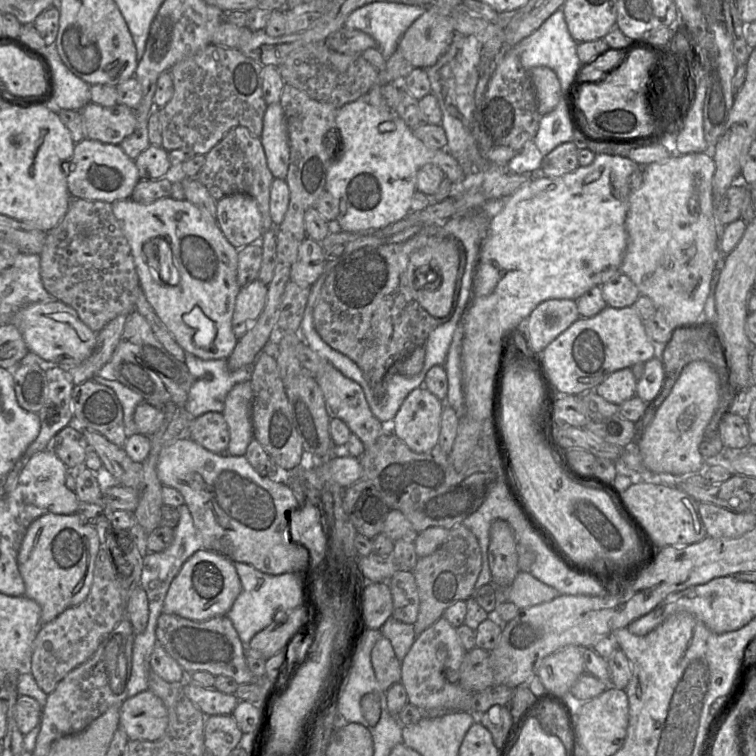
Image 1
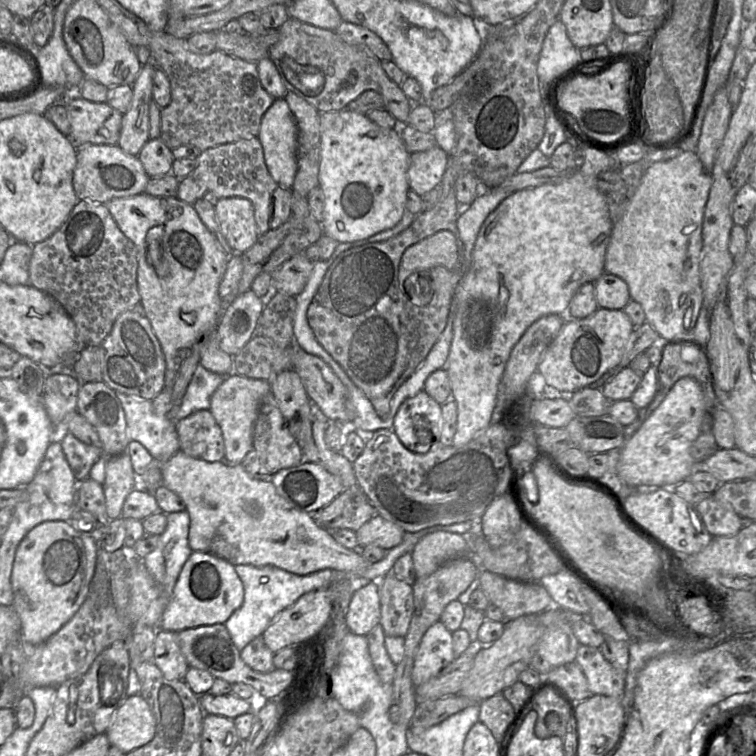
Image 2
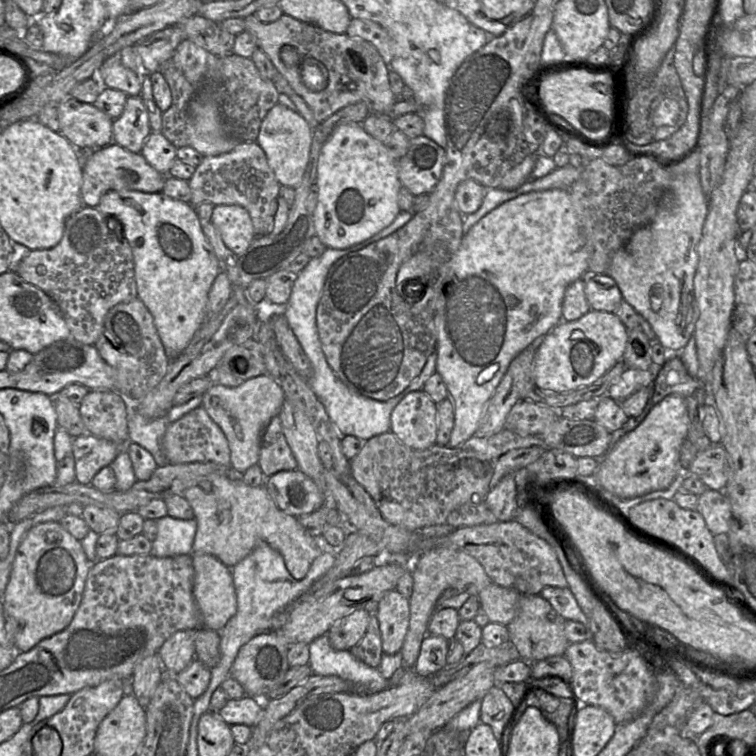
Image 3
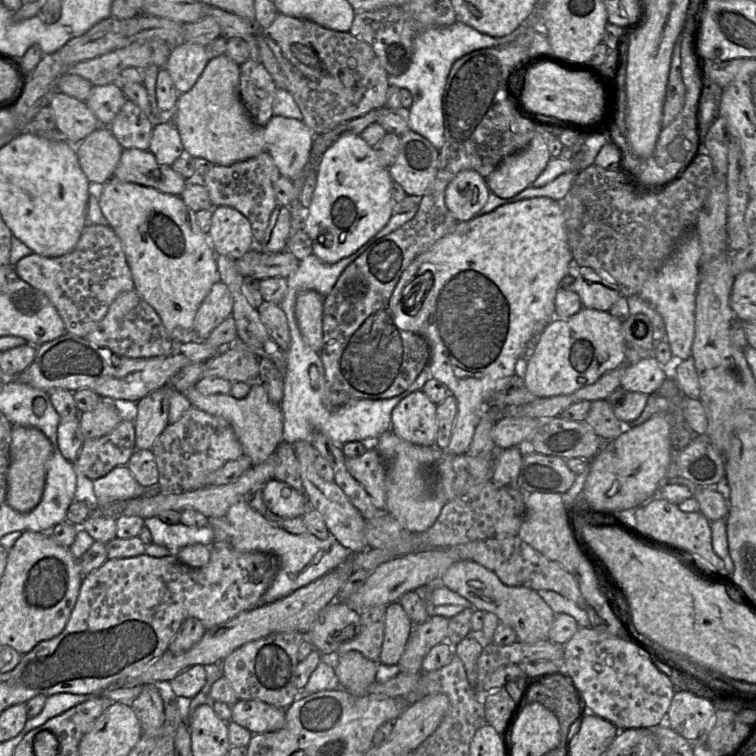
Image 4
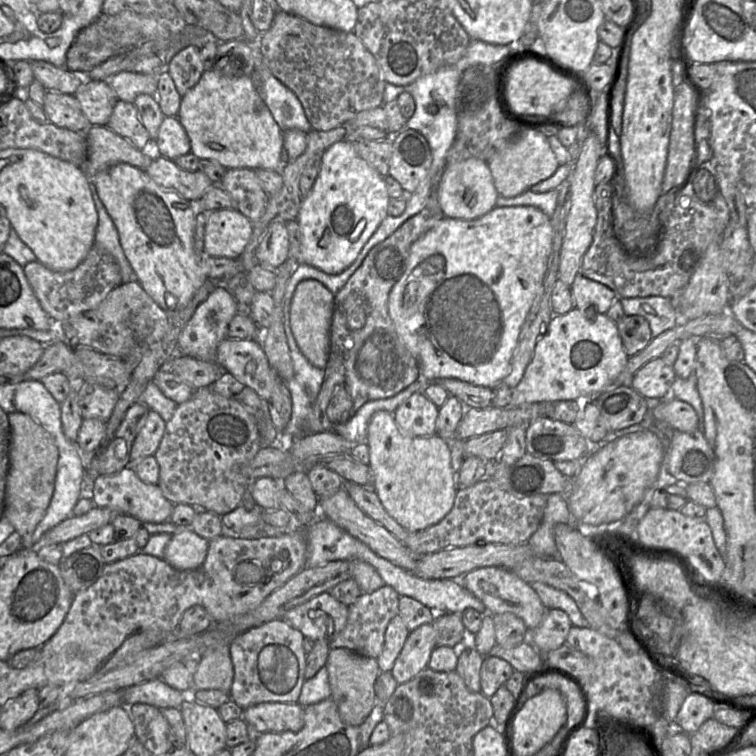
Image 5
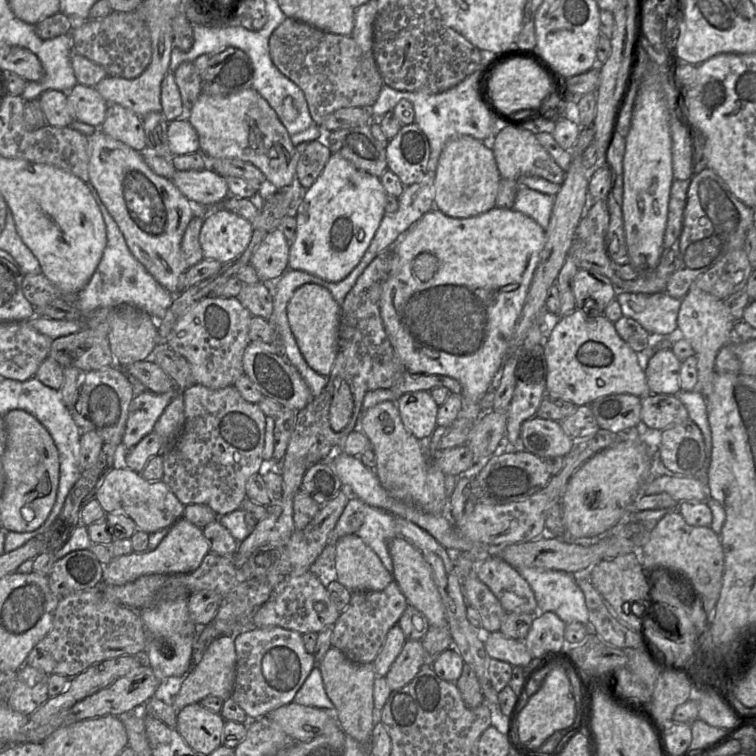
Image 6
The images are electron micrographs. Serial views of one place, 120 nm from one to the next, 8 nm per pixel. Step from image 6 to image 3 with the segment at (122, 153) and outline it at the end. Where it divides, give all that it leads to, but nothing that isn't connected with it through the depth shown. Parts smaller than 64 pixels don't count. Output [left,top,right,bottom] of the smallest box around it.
[97,190,220,361]

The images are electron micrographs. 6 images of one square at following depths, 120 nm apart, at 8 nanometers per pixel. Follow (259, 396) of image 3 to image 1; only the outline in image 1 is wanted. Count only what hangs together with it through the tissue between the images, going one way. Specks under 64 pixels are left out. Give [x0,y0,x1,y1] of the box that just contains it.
[222,381,253,456]

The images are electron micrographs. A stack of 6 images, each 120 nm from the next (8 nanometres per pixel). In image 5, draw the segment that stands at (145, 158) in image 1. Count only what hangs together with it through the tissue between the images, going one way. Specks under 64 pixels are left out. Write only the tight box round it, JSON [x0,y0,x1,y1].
[149,117,191,160]

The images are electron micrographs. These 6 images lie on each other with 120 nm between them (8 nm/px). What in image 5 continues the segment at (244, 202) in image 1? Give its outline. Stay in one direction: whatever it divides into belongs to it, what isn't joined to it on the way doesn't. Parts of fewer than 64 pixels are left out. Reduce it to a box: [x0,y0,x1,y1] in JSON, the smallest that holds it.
[204,209,253,259]

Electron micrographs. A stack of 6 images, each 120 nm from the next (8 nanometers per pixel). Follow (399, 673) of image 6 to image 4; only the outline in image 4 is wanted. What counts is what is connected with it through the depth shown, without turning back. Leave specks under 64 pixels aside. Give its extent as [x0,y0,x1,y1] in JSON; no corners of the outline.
[398,616,449,673]

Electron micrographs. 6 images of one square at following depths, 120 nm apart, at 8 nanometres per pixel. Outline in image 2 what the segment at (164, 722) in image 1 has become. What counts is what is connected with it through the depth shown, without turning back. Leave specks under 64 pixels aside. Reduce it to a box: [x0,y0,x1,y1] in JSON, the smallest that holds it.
[106,695,156,754]

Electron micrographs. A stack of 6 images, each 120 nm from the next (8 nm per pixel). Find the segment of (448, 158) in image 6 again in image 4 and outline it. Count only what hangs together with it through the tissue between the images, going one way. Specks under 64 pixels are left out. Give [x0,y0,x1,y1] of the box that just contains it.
[445,170,490,222]

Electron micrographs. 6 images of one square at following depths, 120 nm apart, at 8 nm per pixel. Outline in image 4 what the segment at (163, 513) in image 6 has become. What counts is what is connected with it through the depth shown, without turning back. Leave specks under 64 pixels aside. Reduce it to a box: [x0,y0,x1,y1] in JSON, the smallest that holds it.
[92,466,146,506]

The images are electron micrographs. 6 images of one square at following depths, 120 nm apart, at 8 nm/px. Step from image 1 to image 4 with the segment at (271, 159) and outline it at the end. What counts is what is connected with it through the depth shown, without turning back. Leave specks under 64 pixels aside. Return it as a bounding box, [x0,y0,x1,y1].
[263,115,315,179]

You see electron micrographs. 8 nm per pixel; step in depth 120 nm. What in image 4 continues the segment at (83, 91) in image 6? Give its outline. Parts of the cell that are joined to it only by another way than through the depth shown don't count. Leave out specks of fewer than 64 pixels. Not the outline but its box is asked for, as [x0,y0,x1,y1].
[85,83,126,126]

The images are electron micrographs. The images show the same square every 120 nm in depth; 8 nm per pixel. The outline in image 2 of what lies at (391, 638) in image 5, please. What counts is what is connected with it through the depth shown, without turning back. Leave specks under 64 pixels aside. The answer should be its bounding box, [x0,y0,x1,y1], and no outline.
[378,572,414,637]

